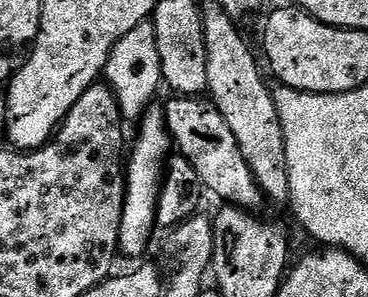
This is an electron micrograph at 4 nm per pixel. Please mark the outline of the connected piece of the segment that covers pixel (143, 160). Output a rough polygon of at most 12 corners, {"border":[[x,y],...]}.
{"border":[[171,138],[140,139],[126,159],[120,251],[140,255],[156,227]]}

